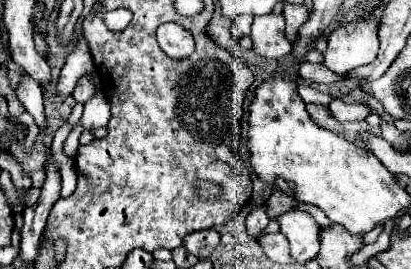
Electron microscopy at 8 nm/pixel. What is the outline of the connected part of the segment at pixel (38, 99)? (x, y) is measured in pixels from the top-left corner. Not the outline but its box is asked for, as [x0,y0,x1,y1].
[17,77,47,135]

